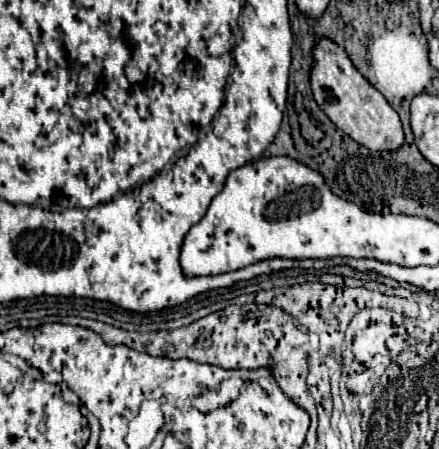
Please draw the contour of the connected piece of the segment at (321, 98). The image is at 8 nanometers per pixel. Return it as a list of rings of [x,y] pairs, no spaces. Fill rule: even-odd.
[[[322,40],[314,48],[314,70],[310,76],[312,92],[318,106],[326,112],[326,116],[354,142],[366,146],[376,152],[398,152],[404,144],[404,130],[398,118],[398,112],[384,100],[384,96],[370,86],[370,82],[354,68],[346,52],[330,42]]]

